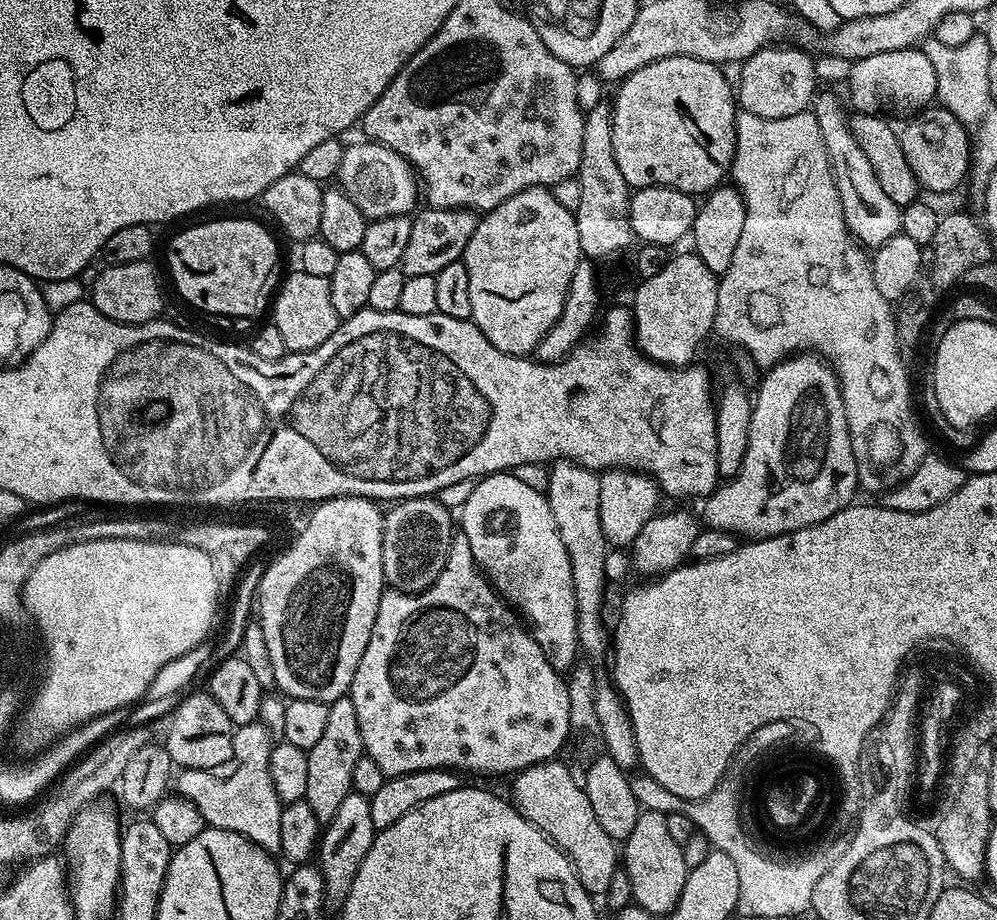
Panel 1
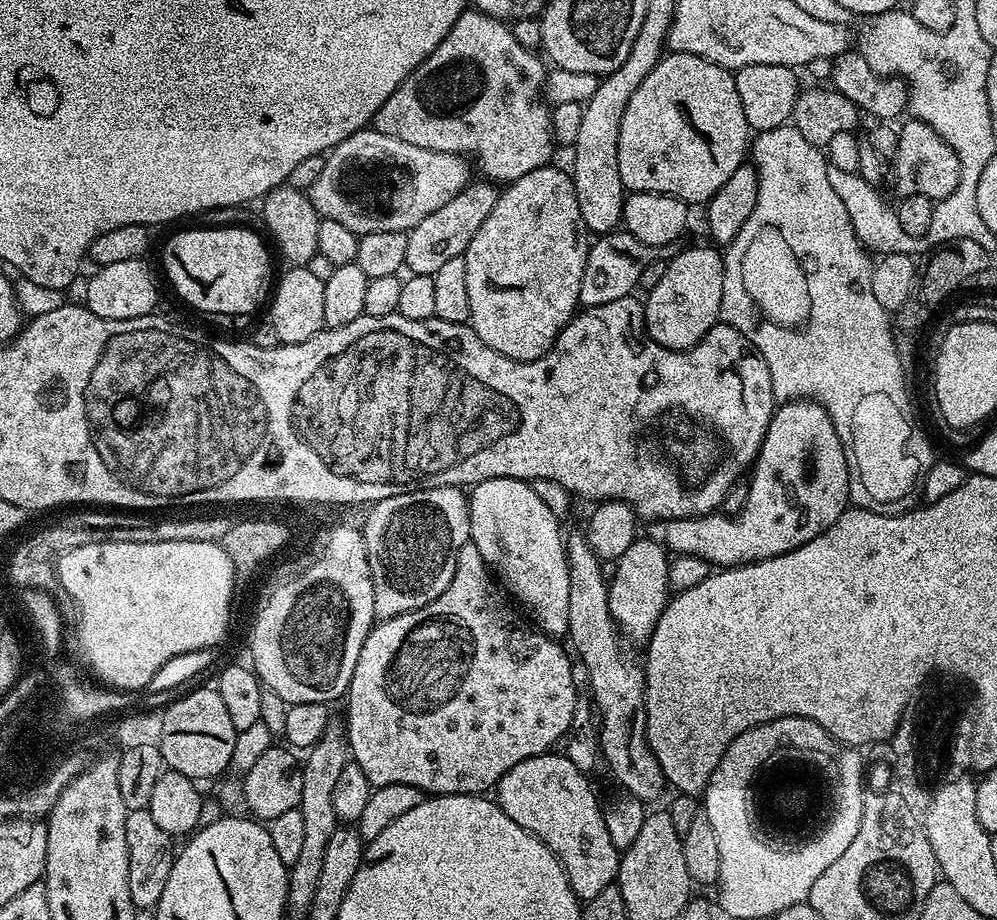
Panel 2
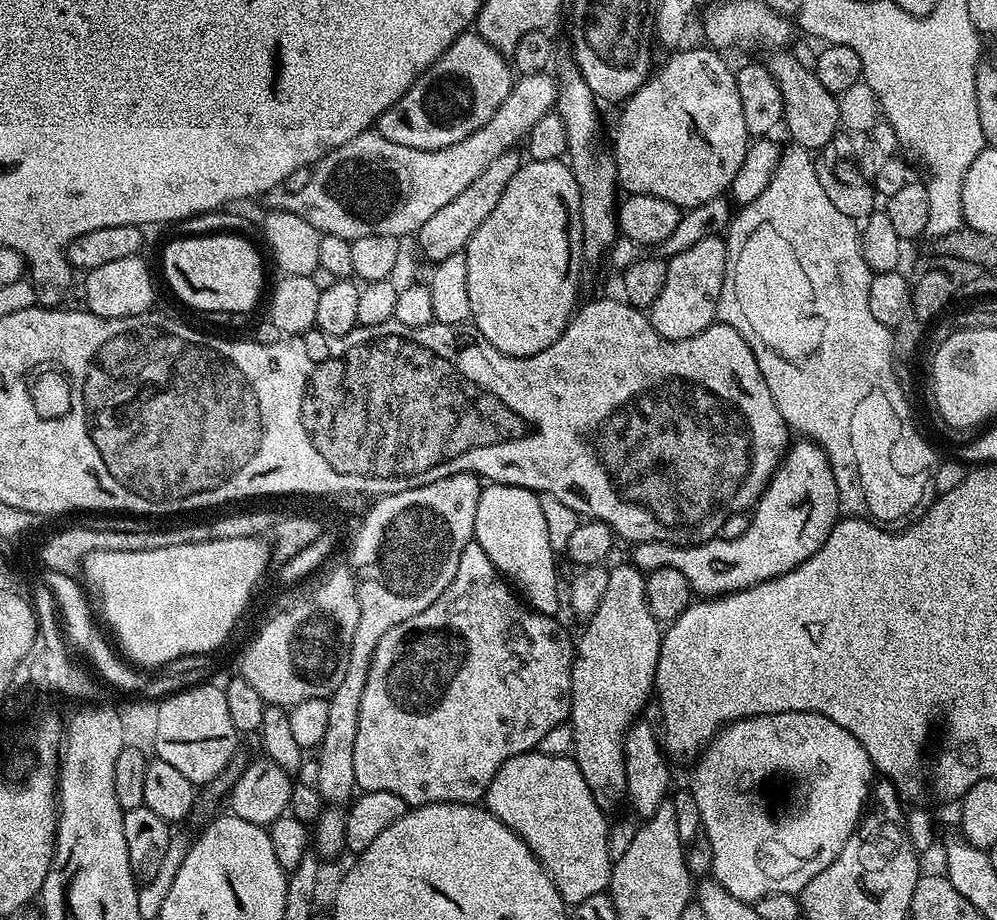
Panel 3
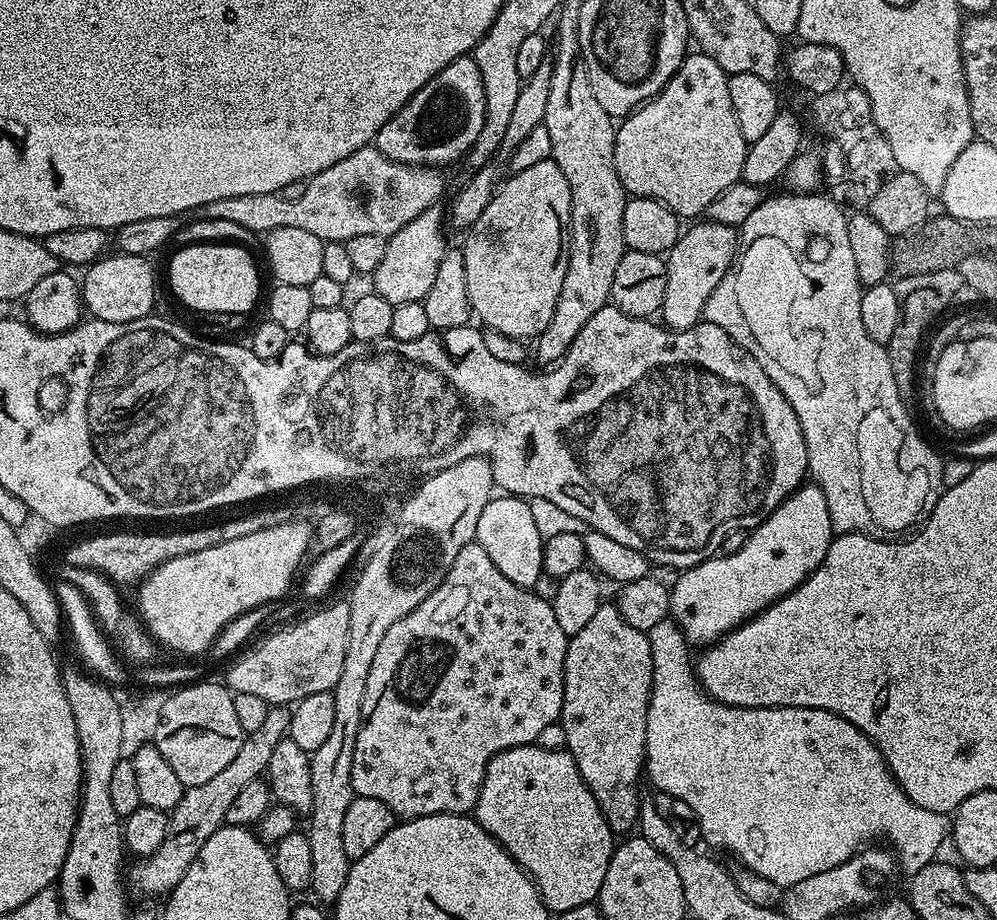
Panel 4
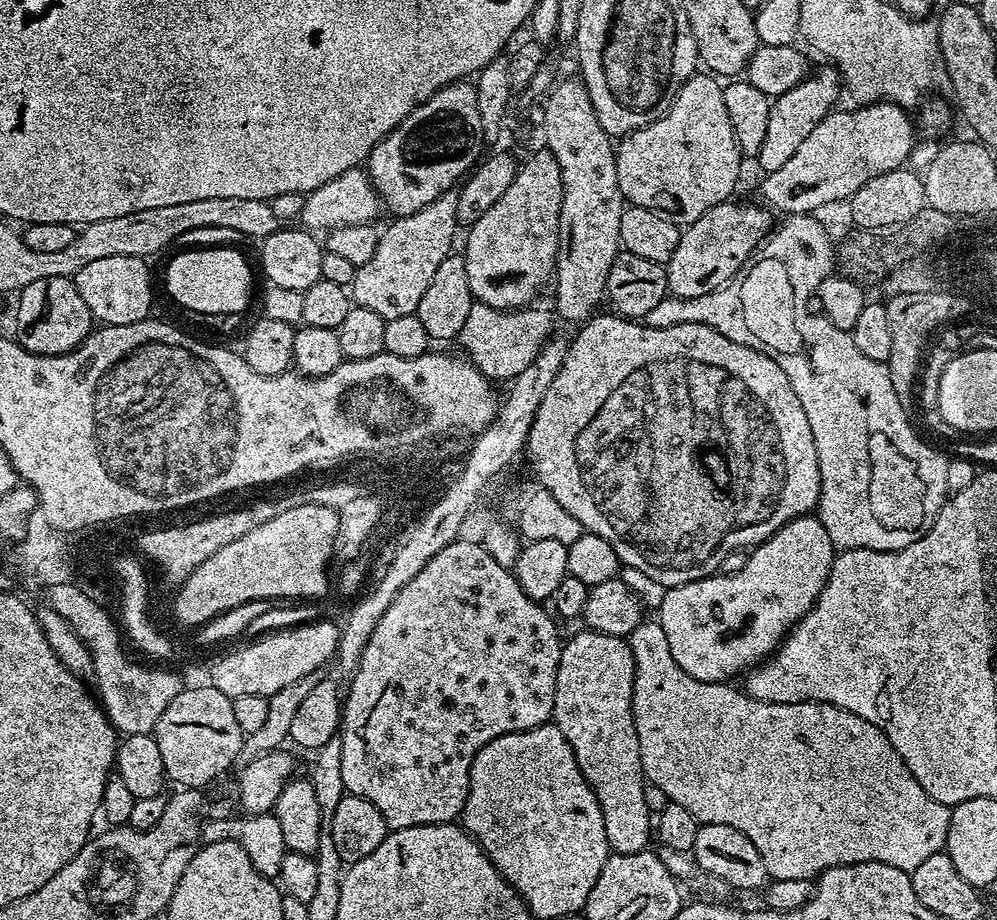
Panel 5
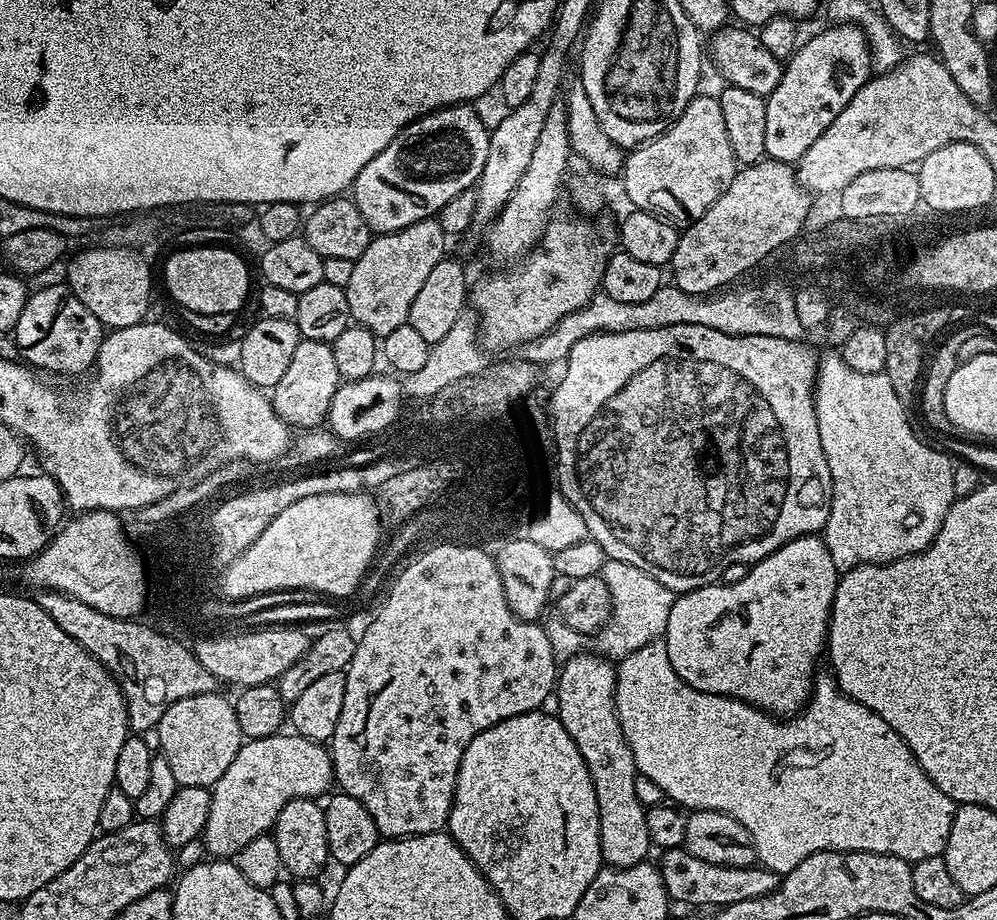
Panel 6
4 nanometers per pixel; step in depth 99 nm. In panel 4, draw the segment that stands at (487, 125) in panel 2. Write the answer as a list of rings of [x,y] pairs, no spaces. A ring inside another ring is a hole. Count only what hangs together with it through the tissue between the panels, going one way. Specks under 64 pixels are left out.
[[[471,55],[463,56],[434,74],[408,99],[406,106],[378,130],[374,146],[399,164],[445,166],[451,160],[459,161],[467,157],[482,130],[485,106],[482,74]]]

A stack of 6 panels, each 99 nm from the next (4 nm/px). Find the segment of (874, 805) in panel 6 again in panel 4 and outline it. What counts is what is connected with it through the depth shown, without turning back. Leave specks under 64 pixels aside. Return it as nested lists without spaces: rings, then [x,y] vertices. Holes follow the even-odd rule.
[[[667,618],[667,619],[665,619],[665,620],[662,620],[662,621],[660,621],[660,622],[658,622],[658,624],[657,624],[657,625],[656,625],[656,626],[654,626],[654,627],[653,627],[653,628],[652,628],[652,629],[650,629],[650,630],[649,630],[649,631],[648,631],[648,632],[647,632],[647,634],[648,634],[648,641],[649,641],[649,642],[650,642],[650,658],[651,658],[651,659],[652,659],[652,693],[651,693],[651,694],[650,694],[650,698],[649,698],[649,699],[648,699],[648,709],[647,709],[647,710],[646,710],[646,746],[645,746],[645,747],[644,747],[644,755],[645,755],[645,757],[646,757],[646,776],[647,776],[647,779],[648,779],[648,776],[649,776],[649,778],[650,778],[650,779],[652,779],[652,780],[656,780],[656,784],[657,784],[657,786],[658,786],[658,787],[660,787],[660,788],[661,788],[661,790],[662,790],[662,791],[664,791],[664,792],[665,792],[665,794],[666,794],[666,795],[668,795],[668,798],[671,798],[671,799],[672,799],[672,800],[681,800],[681,801],[682,801],[682,802],[686,802],[686,806],[690,806],[690,810],[694,810],[694,814],[695,814],[695,815],[696,815],[696,817],[697,817],[697,818],[698,818],[698,826],[699,826],[699,827],[700,827],[700,835],[701,835],[701,837],[703,837],[703,839],[704,839],[704,840],[705,840],[705,841],[707,841],[707,840],[709,840],[709,842],[710,842],[710,843],[712,843],[712,844],[713,844],[713,846],[714,846],[714,847],[716,847],[716,848],[725,848],[725,850],[726,850],[726,851],[728,851],[728,852],[733,852],[733,854],[734,854],[734,855],[736,855],[736,856],[737,856],[737,858],[738,858],[738,859],[740,859],[740,860],[741,860],[741,861],[740,861],[740,862],[739,862],[739,863],[740,863],[740,864],[741,864],[741,865],[743,865],[743,867],[746,867],[746,868],[749,868],[749,870],[750,870],[750,871],[751,871],[751,872],[753,872],[753,873],[754,873],[754,874],[758,874],[758,875],[759,875],[759,876],[761,876],[761,877],[762,877],[762,878],[770,878],[770,882],[774,882],[774,883],[775,883],[775,884],[777,884],[777,885],[778,885],[778,887],[779,887],[779,888],[781,888],[781,889],[782,889],[782,890],[783,890],[783,889],[785,889],[785,888],[789,888],[789,887],[790,887],[790,886],[791,886],[791,884],[793,884],[793,883],[794,883],[794,882],[802,882],[802,878],[810,878],[810,874],[822,874],[822,870],[830,870],[830,869],[831,869],[831,868],[833,868],[833,867],[834,867],[834,866],[838,866],[838,865],[839,865],[839,864],[841,864],[841,863],[842,863],[842,862],[846,862],[846,861],[847,861],[847,860],[848,860],[848,859],[850,859],[850,858],[851,858],[851,857],[852,857],[852,855],[853,855],[853,854],[855,854],[855,852],[859,852],[859,851],[860,851],[860,849],[861,849],[861,847],[862,847],[862,846],[868,846],[868,845],[871,845],[871,844],[872,844],[872,843],[873,843],[873,842],[876,842],[876,841],[879,841],[879,840],[876,840],[876,839],[878,839],[878,838],[879,838],[879,836],[885,836],[885,838],[886,838],[886,839],[888,839],[888,841],[886,841],[886,844],[887,844],[887,847],[888,847],[888,848],[889,848],[889,849],[891,849],[891,851],[892,851],[892,852],[893,852],[893,853],[894,853],[894,855],[895,855],[895,857],[896,857],[896,859],[897,859],[897,861],[898,861],[898,864],[899,864],[899,867],[900,867],[900,868],[901,868],[901,869],[902,869],[902,872],[905,872],[905,877],[908,877],[908,878],[911,878],[911,877],[912,877],[912,876],[913,876],[913,874],[914,874],[914,873],[916,873],[916,872],[917,872],[917,871],[918,871],[918,870],[922,870],[922,866],[926,866],[926,865],[927,865],[927,864],[930,864],[930,863],[933,863],[933,861],[935,861],[935,860],[936,860],[936,859],[937,859],[937,857],[939,857],[939,856],[936,856],[936,855],[938,855],[938,854],[939,854],[939,852],[940,852],[940,847],[942,847],[942,846],[943,846],[943,844],[946,844],[946,837],[947,837],[947,836],[948,836],[948,835],[949,835],[949,832],[950,832],[950,820],[949,820],[949,817],[948,817],[948,816],[947,816],[947,815],[945,815],[945,813],[942,813],[942,812],[935,812],[935,811],[934,811],[934,810],[922,810],[922,806],[918,806],[918,805],[917,805],[917,804],[915,804],[915,803],[914,803],[914,802],[912,802],[912,801],[911,801],[911,800],[910,800],[910,798],[908,798],[908,797],[907,797],[907,796],[906,796],[906,794],[905,794],[905,793],[904,793],[904,791],[902,791],[902,790],[901,790],[901,789],[900,789],[900,787],[899,787],[899,786],[898,786],[898,782],[897,782],[897,781],[896,781],[896,779],[895,779],[895,778],[893,778],[893,777],[892,777],[892,772],[891,772],[891,771],[890,771],[890,770],[889,770],[889,769],[888,769],[888,764],[887,764],[887,763],[886,763],[886,762],[885,762],[885,760],[884,760],[884,759],[883,759],[883,758],[882,758],[882,754],[881,754],[881,753],[880,753],[880,752],[879,752],[879,751],[878,751],[878,750],[877,750],[877,749],[876,749],[876,744],[875,744],[875,742],[873,742],[873,741],[872,741],[872,740],[871,740],[871,739],[870,739],[870,738],[869,738],[869,736],[867,736],[867,735],[866,735],[866,734],[865,734],[865,733],[864,733],[864,732],[863,732],[863,731],[862,731],[862,730],[858,730],[858,726],[854,726],[854,725],[853,725],[853,724],[851,724],[851,723],[850,723],[850,722],[846,722],[846,718],[842,718],[842,717],[841,717],[841,716],[839,716],[839,715],[838,715],[838,714],[834,714],[834,713],[833,713],[833,712],[831,712],[831,711],[830,711],[830,710],[818,710],[818,709],[817,709],[817,708],[739,708],[739,707],[738,707],[738,706],[730,706],[730,705],[729,705],[729,704],[723,704],[723,703],[722,703],[722,702],[718,702],[718,701],[717,701],[717,700],[713,700],[713,699],[712,699],[712,697],[711,697],[711,696],[709,696],[709,695],[708,695],[708,693],[707,693],[707,692],[705,692],[705,691],[704,691],[704,689],[703,689],[703,688],[701,688],[701,687],[700,687],[700,682],[699,682],[699,680],[697,680],[697,679],[696,679],[696,674],[695,674],[695,671],[694,671],[694,668],[693,668],[693,665],[692,665],[692,664],[691,664],[691,661],[690,661],[690,656],[689,656],[689,660],[688,660],[688,652],[687,652],[687,650],[688,650],[688,651],[689,651],[689,649],[688,649],[688,648],[687,648],[687,647],[685,647],[685,644],[686,644],[686,641],[685,641],[685,638],[684,638],[684,634],[683,634],[683,632],[681,632],[681,631],[680,631],[680,626],[679,626],[679,623],[677,623],[677,621],[676,621],[676,620],[675,620],[675,619],[672,619],[672,618]]]

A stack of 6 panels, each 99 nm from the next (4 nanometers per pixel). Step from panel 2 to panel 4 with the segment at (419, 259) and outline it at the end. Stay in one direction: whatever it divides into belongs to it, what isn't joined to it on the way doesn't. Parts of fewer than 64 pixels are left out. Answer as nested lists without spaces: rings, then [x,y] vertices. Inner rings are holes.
[[[544,59],[534,71],[534,74],[523,81],[518,90],[518,102],[514,106],[510,122],[506,126],[506,138],[502,138],[502,142],[496,151],[495,162],[482,166],[482,170],[478,170],[469,177],[464,183],[464,189],[457,194],[452,200],[452,209],[449,207],[446,212],[446,220],[449,225],[452,224],[461,230],[467,230],[474,226],[474,222],[478,222],[478,218],[482,215],[482,210],[486,210],[486,206],[492,201],[492,195],[495,194],[498,185],[501,183],[499,164],[507,165],[511,156],[518,146],[521,145],[526,138],[530,137],[531,131],[535,127],[543,125],[544,115],[546,114],[546,102],[550,99],[550,78],[552,77],[552,61]]]

